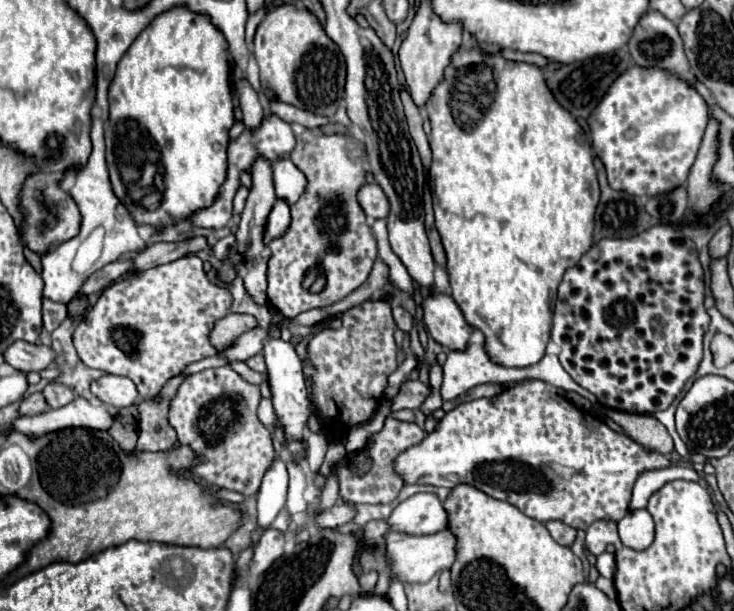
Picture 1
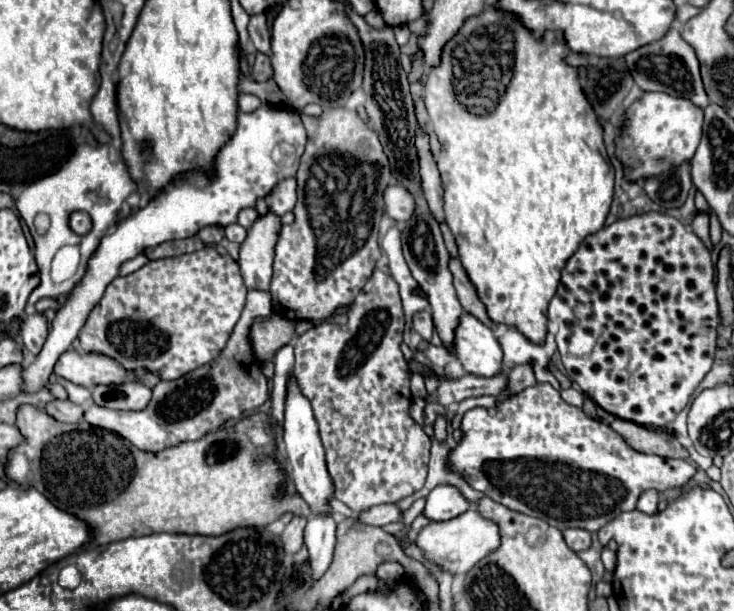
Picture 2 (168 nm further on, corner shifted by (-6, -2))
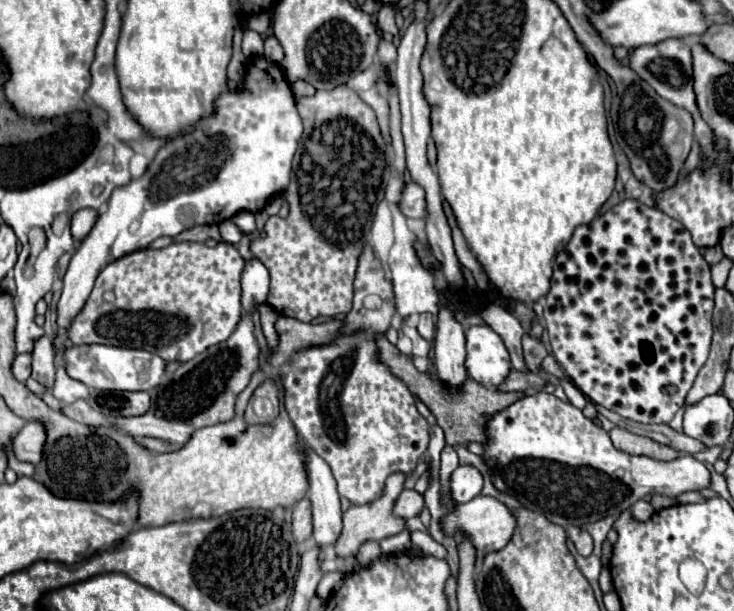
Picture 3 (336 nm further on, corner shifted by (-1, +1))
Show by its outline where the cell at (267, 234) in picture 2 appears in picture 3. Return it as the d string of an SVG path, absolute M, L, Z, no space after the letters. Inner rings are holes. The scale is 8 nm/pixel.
M258 259L246 261L242 271L242 307L252 309L256 305L266 303L268 285L270 285L268 269Z

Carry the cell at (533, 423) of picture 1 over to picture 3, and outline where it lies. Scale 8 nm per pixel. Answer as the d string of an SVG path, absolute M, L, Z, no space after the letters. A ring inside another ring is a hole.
M538 391L530 397L522 397L512 403L512 407L500 411L500 415L492 415L492 423L488 423L488 443L482 443L482 449L482 459L490 465L492 483L500 493L518 499L522 507L542 513L548 521L562 527L582 527L604 517L618 515L646 495L674 497L678 493L700 491L710 485L710 471L704 467L704 463L690 455L676 457L672 461L658 461L646 455L638 457L618 451L612 445L608 431L598 427L592 419L584 417L580 409L548 391Z

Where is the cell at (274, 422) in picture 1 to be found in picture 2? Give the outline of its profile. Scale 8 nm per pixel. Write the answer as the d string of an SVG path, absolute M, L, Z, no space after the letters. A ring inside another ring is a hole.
M249 290L247 304L243 308L239 322L235 324L235 330L225 350L213 362L177 380L161 380L153 388L153 398L145 410L121 412L93 404L85 410L85 422L117 432L119 436L135 444L139 450L159 452L171 446L179 446L187 440L199 440L201 436L219 430L225 422L237 420L243 412L259 408L267 400L269 390L267 378L261 372L261 364L257 364L249 340L249 328L255 322L255 318L269 318L271 314L271 294L261 290Z

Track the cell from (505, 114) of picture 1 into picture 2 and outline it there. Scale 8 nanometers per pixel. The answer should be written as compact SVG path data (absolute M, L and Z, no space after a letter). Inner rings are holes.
M487 2L483 12L467 18L461 30L443 46L439 66L433 66L429 70L427 82L425 82L425 106L431 118L431 126L441 142L441 154L437 158L437 166L445 182L445 220L451 232L455 234L461 264L465 266L471 282L477 286L479 298L485 302L489 318L493 318L493 322L497 324L517 326L531 342L537 342L537 344L541 344L547 334L547 306L557 290L559 274L565 262L577 252L577 246L585 240L585 236L601 230L613 200L615 170L601 154L601 148L605 148L603 128L599 124L599 118L591 102L583 94L577 68L565 62L567 52L569 48L563 38L563 32L547 30L543 36L537 38L529 28L523 26L523 22L513 12L493 8L493 2Z

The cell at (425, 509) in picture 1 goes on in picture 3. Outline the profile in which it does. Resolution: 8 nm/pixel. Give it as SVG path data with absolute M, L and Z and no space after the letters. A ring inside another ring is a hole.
M458 467L450 475L450 499L454 505L466 503L480 495L482 475L474 467Z

